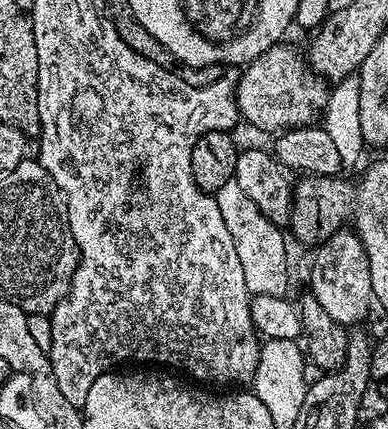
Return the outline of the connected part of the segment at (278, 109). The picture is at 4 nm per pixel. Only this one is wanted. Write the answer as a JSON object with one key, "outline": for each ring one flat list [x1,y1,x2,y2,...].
{"outline":[[286,43,272,46,267,53,241,70,236,90,241,118,271,135,315,124,326,112,328,89,322,83,306,85,306,73,308,61,303,54,301,57]]}

